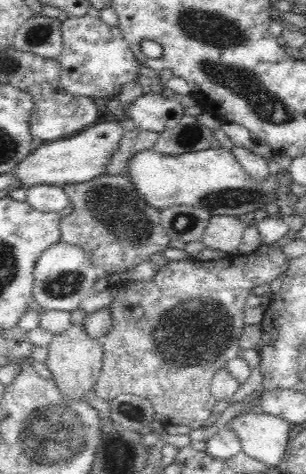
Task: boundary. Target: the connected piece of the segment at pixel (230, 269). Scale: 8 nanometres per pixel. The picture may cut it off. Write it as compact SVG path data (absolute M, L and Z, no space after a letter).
M276 249L269 255L262 256L262 254L256 254L256 251L251 254L241 254L233 257L221 258L219 260L200 260L188 258L182 261L168 262L163 268L157 268L157 275L152 281L131 281L131 286L128 286L123 294L120 296L118 288L116 286L108 287L108 290L113 290L117 293L117 296L113 299L113 302L109 305L109 310L112 312L113 324L109 329L109 332L101 337L103 345L103 365L101 368L100 378L96 379L94 383L94 389L98 398L102 401L114 401L115 397L118 397L121 393L127 393L130 395L138 395L138 397L145 397L152 404L155 411L155 419L165 425L186 425L192 430L198 429L204 426L204 421L208 421L211 416L212 407L215 402L211 396L211 382L214 375L228 365L229 361L232 361L238 355L240 351L239 339L242 333L244 323L244 309L246 303L246 297L250 295L251 290L259 285L264 285L276 279L280 273L287 271L289 267L288 260L282 256L282 250Z

